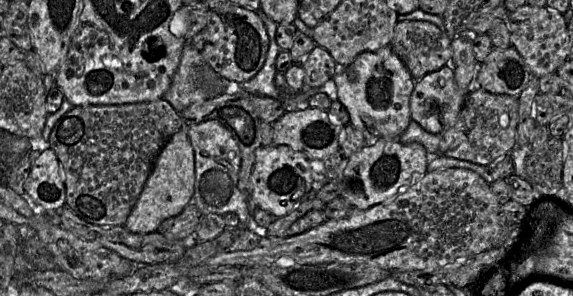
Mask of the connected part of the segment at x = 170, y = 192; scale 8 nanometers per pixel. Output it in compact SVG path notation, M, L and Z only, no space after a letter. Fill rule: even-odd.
M178 131L159 152L151 173L132 208L124 227L135 234L157 232L160 224L179 215L192 202L195 182L194 151L188 136Z

